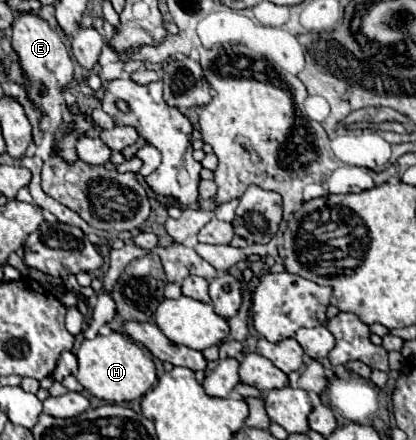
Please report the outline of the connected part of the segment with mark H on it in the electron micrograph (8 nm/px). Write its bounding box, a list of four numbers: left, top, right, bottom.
[75,331,157,403]

